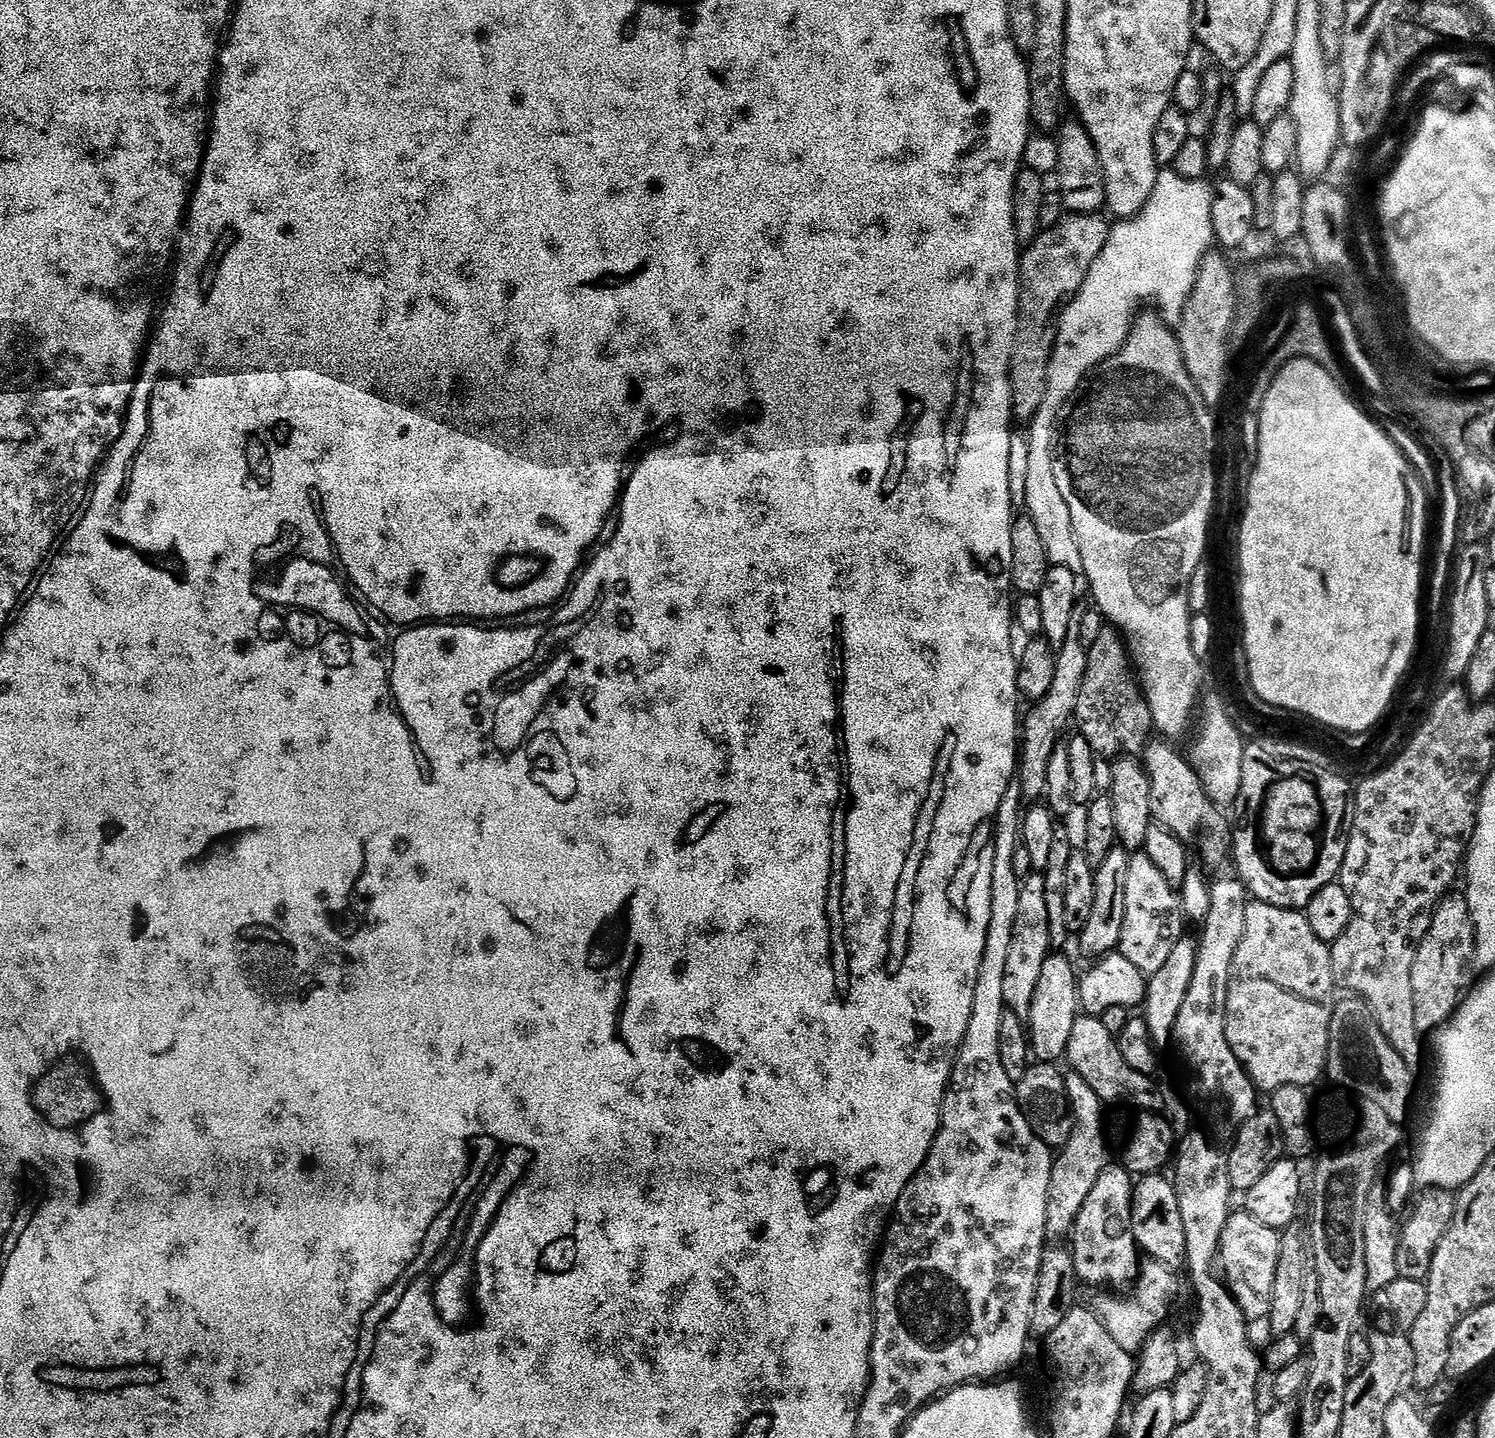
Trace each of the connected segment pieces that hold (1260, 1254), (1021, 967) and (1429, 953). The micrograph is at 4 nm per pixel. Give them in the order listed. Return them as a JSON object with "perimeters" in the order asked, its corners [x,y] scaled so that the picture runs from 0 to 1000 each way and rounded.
{"perimeters":[[[[831,841],[825,842],[820,850],[820,855],[817,855],[815,875],[817,889],[835,919],[845,919],[850,910],[850,898],[852,897],[857,864],[858,860],[854,855],[844,853],[841,847]]],[[[688,608],[684,610],[681,622],[681,636],[678,638],[678,647],[676,652],[676,663],[673,663],[673,680],[670,680],[670,694],[672,699],[683,708],[687,707],[692,694],[692,686],[694,686],[694,677],[697,677],[697,669],[702,663],[701,659],[701,634],[700,633],[700,613],[698,608]]],[[[979,622],[967,623],[958,632],[955,643],[953,652],[951,648],[947,657],[947,666],[943,677],[946,694],[946,713],[951,719],[960,718],[961,715],[966,714],[971,709],[983,686],[982,670],[983,673],[987,664],[986,645],[982,636],[982,627]]]]}

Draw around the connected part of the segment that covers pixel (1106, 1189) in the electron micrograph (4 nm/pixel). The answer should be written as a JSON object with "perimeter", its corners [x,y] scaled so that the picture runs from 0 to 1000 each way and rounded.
{"perimeter":[[[742,808],[734,816],[734,821],[726,830],[726,836],[724,836],[724,841],[721,841],[721,847],[718,850],[716,857],[716,870],[718,875],[720,889],[723,894],[728,893],[730,896],[736,897],[752,897],[754,894],[759,894],[760,889],[764,881],[763,870],[760,866],[760,862],[756,856],[756,842],[757,839],[757,827],[759,818],[753,814],[751,809]]]}

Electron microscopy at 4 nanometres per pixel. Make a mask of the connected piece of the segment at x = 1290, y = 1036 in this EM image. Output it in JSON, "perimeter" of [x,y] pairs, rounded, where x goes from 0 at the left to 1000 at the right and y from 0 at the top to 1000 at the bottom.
{"perimeter":[[[837,626],[833,630],[833,641],[831,644],[831,652],[828,655],[828,661],[825,661],[825,666],[823,672],[823,680],[820,688],[820,697],[819,697],[819,716],[820,716],[820,725],[823,725],[823,730],[828,736],[828,739],[835,745],[835,748],[840,753],[841,757],[846,760],[851,760],[858,755],[871,755],[877,757],[878,754],[883,751],[883,748],[886,748],[889,742],[888,723],[890,722],[890,711],[891,710],[891,702],[892,695],[891,692],[895,690],[894,679],[891,678],[891,662],[889,657],[876,647],[875,638],[872,634],[864,631],[856,631],[852,629],[845,629],[843,626]]]}

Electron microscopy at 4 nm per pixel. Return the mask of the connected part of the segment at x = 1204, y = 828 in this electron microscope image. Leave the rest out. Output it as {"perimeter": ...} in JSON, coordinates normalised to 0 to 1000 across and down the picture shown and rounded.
{"perimeter":[[[769,517],[764,524],[765,537],[769,544],[769,561],[771,561],[771,571],[775,575],[783,577],[789,584],[800,586],[800,592],[803,598],[806,601],[805,603],[816,604],[825,595],[823,573],[819,571],[819,565],[814,562],[808,553],[803,542],[800,540],[797,531],[791,525],[789,526],[783,520],[783,517]]]}

